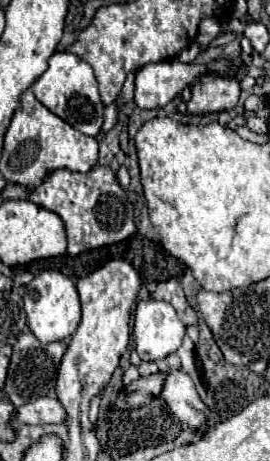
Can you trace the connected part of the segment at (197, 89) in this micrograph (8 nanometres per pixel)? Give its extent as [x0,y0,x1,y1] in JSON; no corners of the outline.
[187,75,239,115]

